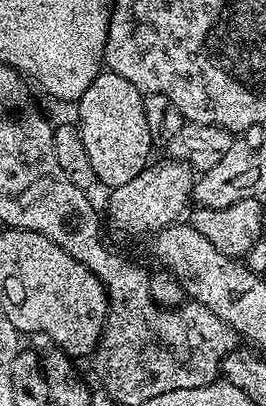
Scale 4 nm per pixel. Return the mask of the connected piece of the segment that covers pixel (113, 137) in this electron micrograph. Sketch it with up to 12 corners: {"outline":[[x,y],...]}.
{"outline":[[100,72],[77,102],[95,180],[129,183],[153,150],[144,94]]}

